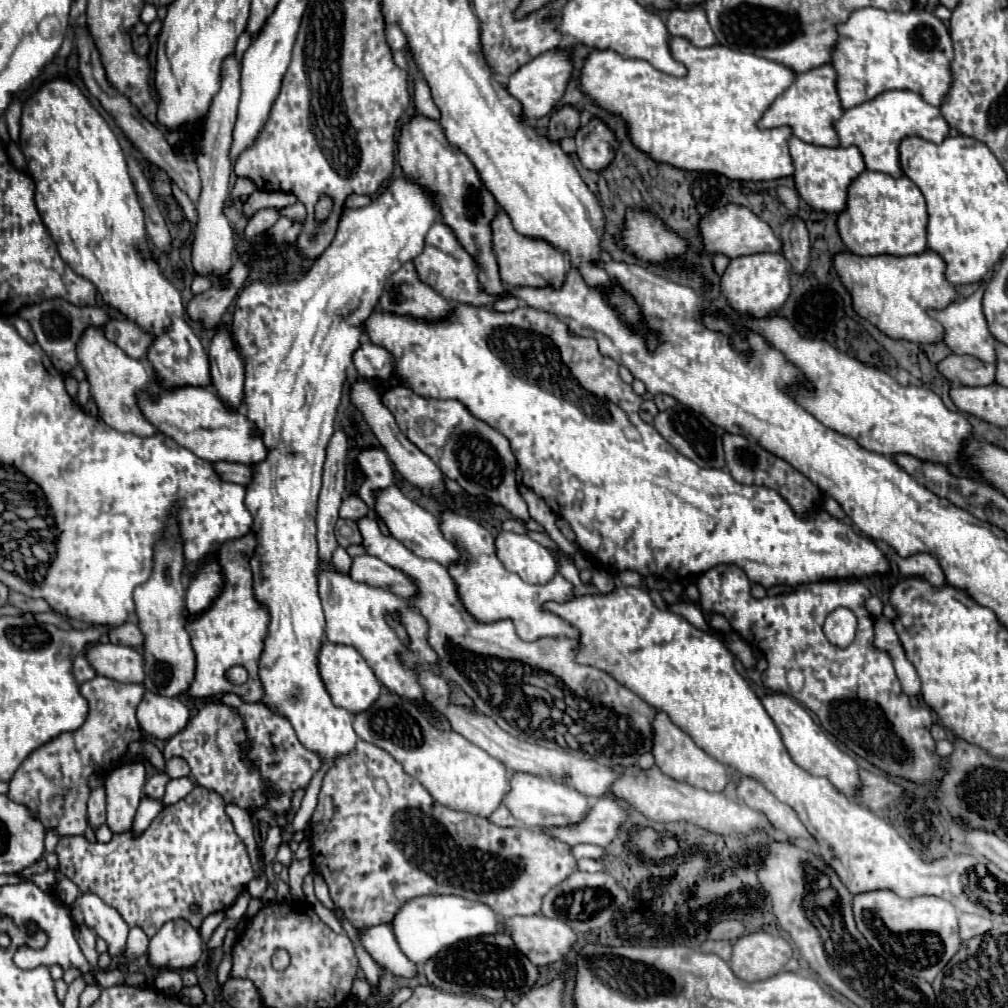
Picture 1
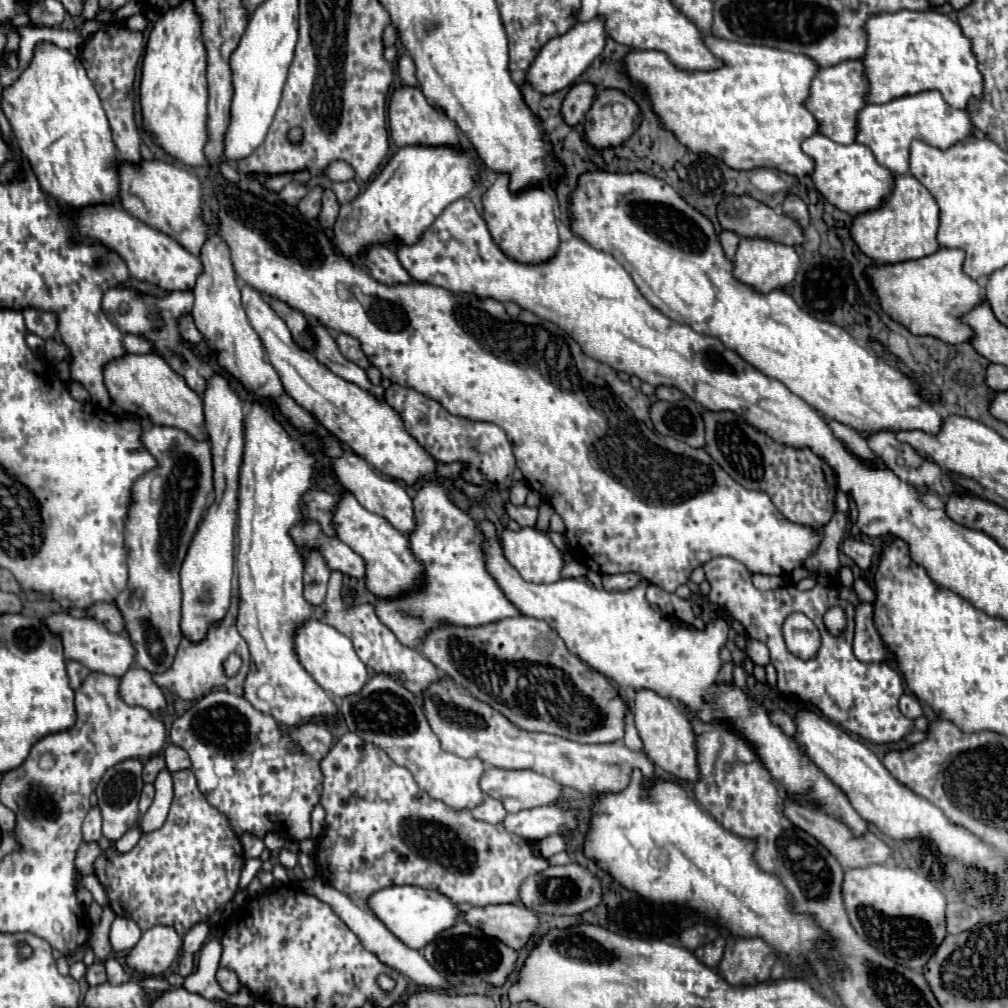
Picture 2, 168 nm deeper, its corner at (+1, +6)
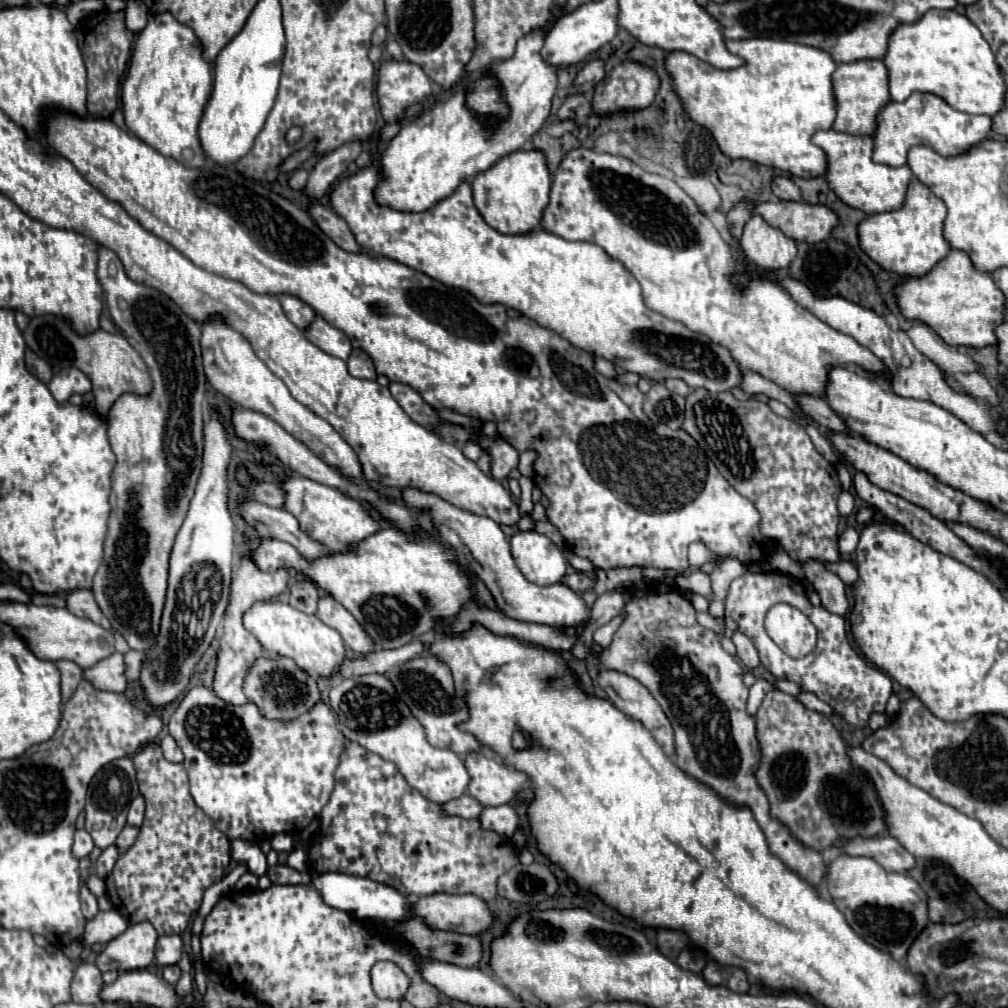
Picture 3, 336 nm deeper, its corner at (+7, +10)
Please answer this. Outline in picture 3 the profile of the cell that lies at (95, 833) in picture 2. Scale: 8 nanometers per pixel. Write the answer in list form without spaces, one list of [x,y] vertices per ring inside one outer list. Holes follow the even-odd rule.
[[[78,830],[78,832],[74,834],[74,844],[72,844],[72,854],[74,854],[74,858],[76,858],[76,860],[86,858],[86,856],[92,852],[92,848],[94,848],[94,842],[92,842],[90,834],[88,834],[86,830]]]

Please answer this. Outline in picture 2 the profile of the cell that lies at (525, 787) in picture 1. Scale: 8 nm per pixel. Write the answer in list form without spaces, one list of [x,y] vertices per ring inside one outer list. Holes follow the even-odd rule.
[[[488,768],[482,776],[482,792],[500,800],[506,812],[520,812],[562,800],[562,784],[534,770]]]

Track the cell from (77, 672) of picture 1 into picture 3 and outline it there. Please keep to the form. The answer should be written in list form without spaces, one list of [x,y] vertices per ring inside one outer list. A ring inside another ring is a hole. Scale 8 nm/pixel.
[[[58,660],[56,662],[60,670],[60,686],[62,686],[62,702],[68,702],[72,692],[82,680],[82,668],[70,660]]]

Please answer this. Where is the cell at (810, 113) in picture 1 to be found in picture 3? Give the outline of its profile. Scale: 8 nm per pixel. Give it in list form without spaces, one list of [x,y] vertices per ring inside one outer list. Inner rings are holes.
[[[858,60],[850,64],[840,64],[834,72],[834,92],[838,102],[838,116],[834,122],[836,132],[846,134],[874,134],[880,110],[890,102],[888,90],[888,70],[882,60]]]

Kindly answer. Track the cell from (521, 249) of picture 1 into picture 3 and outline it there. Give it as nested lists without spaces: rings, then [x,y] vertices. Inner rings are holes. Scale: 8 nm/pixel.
[[[516,150],[504,158],[500,158],[492,168],[478,172],[472,180],[474,204],[482,218],[504,234],[526,234],[534,230],[542,212],[548,206],[550,194],[550,172],[546,166],[546,156],[540,150]]]

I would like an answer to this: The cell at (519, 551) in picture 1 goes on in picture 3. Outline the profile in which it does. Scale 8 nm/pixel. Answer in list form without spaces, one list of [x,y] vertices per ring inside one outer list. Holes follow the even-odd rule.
[[[536,530],[518,532],[512,536],[510,546],[514,562],[526,580],[550,586],[560,582],[566,574],[568,562],[562,550],[548,536],[542,536]]]

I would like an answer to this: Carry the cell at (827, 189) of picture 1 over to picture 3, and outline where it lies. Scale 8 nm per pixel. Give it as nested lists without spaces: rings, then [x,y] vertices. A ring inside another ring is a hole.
[[[826,130],[826,132],[816,132],[812,142],[826,152],[828,156],[826,180],[830,188],[840,196],[842,202],[866,214],[892,212],[904,204],[908,184],[914,178],[912,170],[908,166],[890,168],[886,164],[872,162],[874,140],[870,136],[852,136],[852,134],[844,134],[836,130]]]

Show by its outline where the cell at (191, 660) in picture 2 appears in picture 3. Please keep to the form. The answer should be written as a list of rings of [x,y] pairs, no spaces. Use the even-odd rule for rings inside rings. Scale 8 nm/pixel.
[[[130,650],[124,654],[124,664],[126,664],[126,678],[128,682],[136,682],[140,676],[140,668],[142,668],[142,652]]]

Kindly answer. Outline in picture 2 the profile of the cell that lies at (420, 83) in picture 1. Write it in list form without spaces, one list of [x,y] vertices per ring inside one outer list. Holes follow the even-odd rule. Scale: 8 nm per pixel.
[[[402,54],[400,60],[398,60],[398,74],[402,78],[404,84],[408,86],[418,86],[418,80],[416,80],[416,68],[414,68],[414,62],[408,54]]]

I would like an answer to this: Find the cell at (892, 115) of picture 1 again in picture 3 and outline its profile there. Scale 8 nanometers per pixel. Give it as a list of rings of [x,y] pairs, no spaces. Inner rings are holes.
[[[914,92],[904,102],[890,102],[882,108],[878,116],[878,128],[874,134],[874,162],[888,166],[904,166],[906,154],[912,146],[922,144],[936,150],[940,156],[958,156],[968,148],[984,142],[992,134],[992,118],[990,116],[970,116],[954,110],[936,94]]]

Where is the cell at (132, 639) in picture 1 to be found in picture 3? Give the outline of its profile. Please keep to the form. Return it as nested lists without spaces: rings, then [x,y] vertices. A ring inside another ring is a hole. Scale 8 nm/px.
[[[76,590],[70,592],[66,598],[66,608],[74,614],[74,616],[82,616],[82,618],[90,618],[96,624],[100,624],[102,628],[110,628],[110,622],[104,618],[104,614],[100,612],[92,590]]]

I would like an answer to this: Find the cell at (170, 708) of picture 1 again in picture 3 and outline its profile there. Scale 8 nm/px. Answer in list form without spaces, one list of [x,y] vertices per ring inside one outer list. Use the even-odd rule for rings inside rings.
[[[120,652],[100,660],[92,668],[84,668],[84,680],[88,680],[96,690],[110,690],[110,692],[124,692],[126,690],[126,676],[124,676],[124,660]]]

